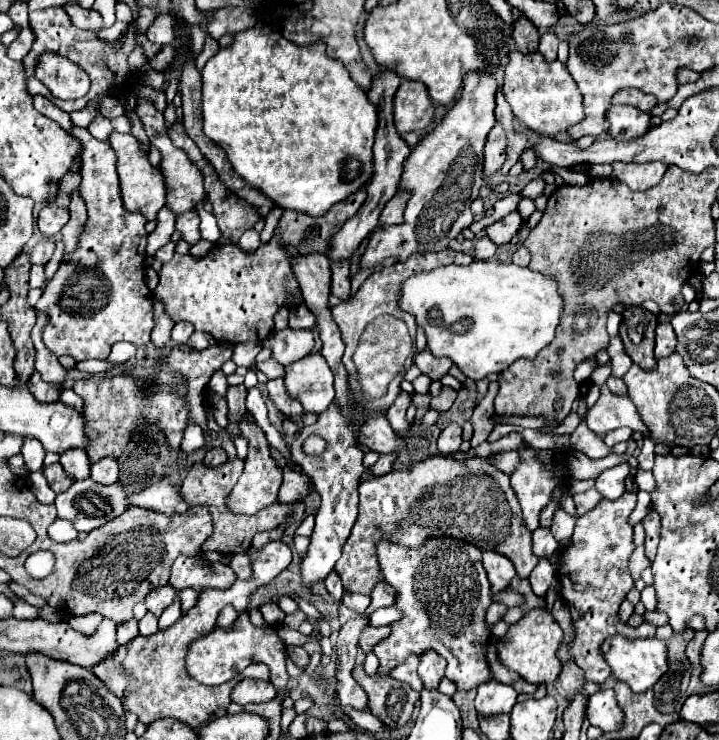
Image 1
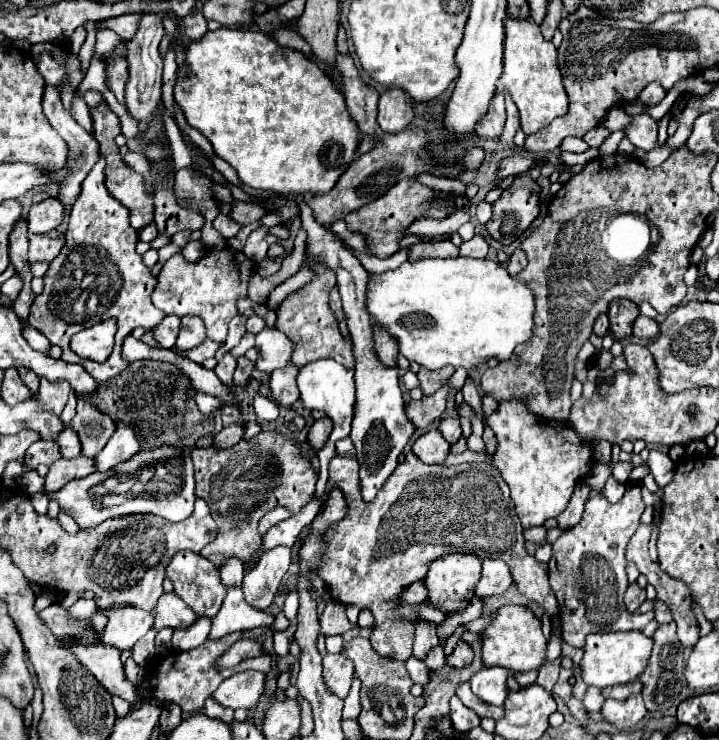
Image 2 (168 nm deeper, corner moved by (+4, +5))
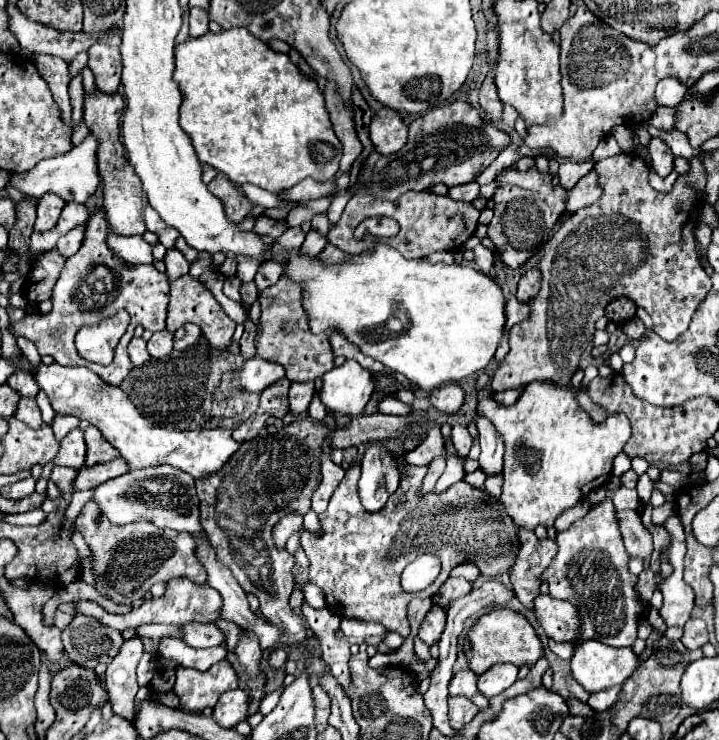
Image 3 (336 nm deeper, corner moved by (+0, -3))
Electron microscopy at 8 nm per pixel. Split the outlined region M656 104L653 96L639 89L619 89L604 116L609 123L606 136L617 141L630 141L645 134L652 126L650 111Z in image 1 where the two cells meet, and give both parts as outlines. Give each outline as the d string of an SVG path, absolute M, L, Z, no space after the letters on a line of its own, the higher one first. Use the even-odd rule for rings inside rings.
M622 88L615 93L613 103L631 105L639 111L650 113L657 104L657 101L653 96L646 95L639 89Z
M612 103L604 116L609 123L606 136L617 141L630 141L637 138L652 126L651 116L652 114L639 111L631 105Z

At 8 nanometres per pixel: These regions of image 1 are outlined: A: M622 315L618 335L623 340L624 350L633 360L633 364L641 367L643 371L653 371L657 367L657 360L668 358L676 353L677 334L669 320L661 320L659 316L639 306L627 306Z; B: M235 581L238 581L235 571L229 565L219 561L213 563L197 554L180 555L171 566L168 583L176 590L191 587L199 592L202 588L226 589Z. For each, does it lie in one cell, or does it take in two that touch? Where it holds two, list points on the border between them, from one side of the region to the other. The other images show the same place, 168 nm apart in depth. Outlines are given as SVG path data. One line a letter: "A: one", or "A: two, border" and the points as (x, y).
A: two, border (661, 320), (654, 330), (655, 344), (653, 351), (658, 358)
B: one

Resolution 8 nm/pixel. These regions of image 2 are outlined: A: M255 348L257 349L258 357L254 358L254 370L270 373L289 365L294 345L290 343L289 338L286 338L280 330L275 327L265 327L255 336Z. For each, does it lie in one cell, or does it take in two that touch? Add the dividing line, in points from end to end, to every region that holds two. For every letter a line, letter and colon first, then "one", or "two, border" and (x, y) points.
A: one

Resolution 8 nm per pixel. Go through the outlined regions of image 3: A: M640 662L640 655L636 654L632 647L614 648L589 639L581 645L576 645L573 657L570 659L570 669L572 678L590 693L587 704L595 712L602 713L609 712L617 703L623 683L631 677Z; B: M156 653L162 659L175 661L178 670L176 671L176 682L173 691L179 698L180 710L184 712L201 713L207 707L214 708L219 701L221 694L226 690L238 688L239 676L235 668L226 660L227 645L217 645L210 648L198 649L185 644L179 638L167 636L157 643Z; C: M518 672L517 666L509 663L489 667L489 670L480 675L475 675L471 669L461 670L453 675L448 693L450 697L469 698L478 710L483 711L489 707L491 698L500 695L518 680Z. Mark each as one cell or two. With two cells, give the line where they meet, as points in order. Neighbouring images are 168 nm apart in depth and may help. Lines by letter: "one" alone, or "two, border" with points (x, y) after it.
A: two, border (621, 685), (611, 685), (590, 694)
B: two, border (224, 659), (216, 661), (203, 670), (192, 667), (178, 667)
C: two, border (478, 675), (475, 682), (477, 690), (489, 700)

